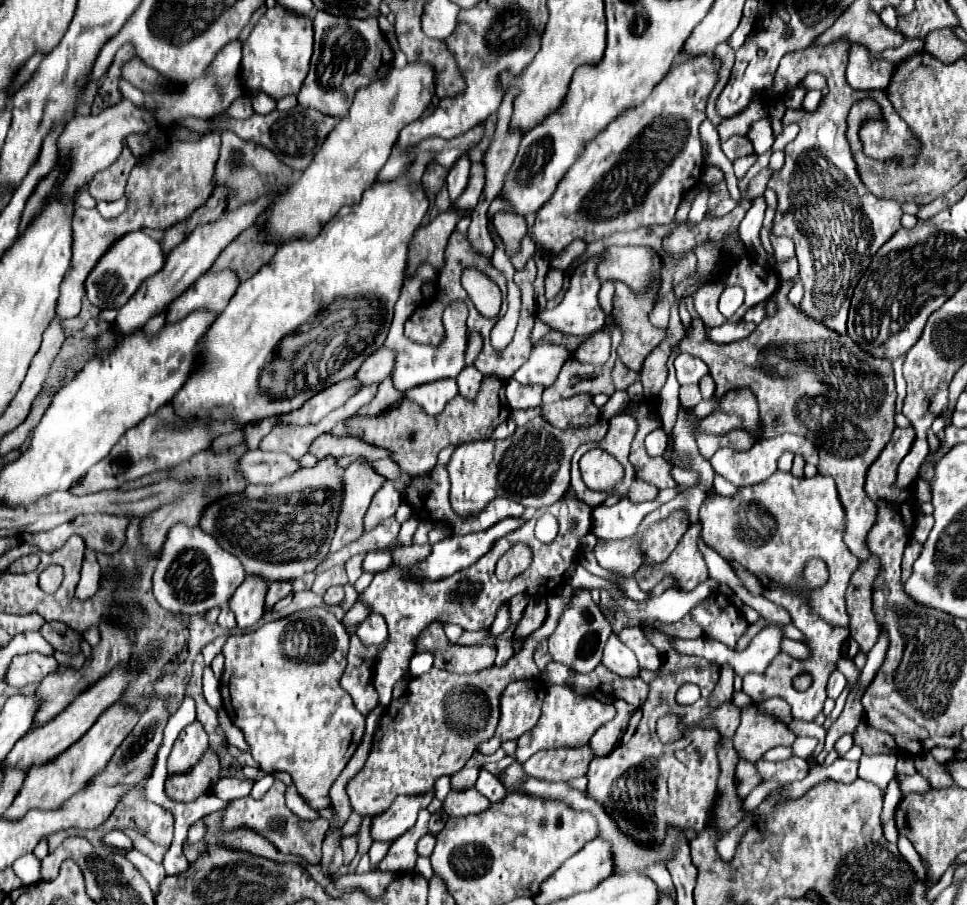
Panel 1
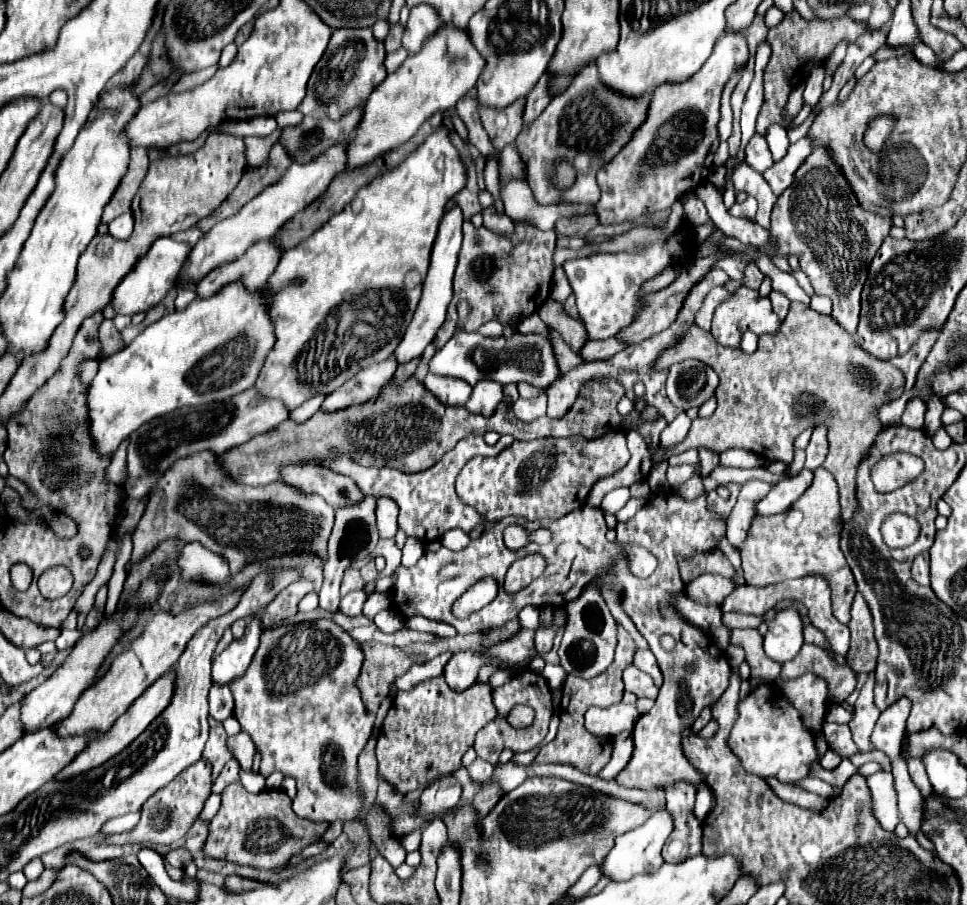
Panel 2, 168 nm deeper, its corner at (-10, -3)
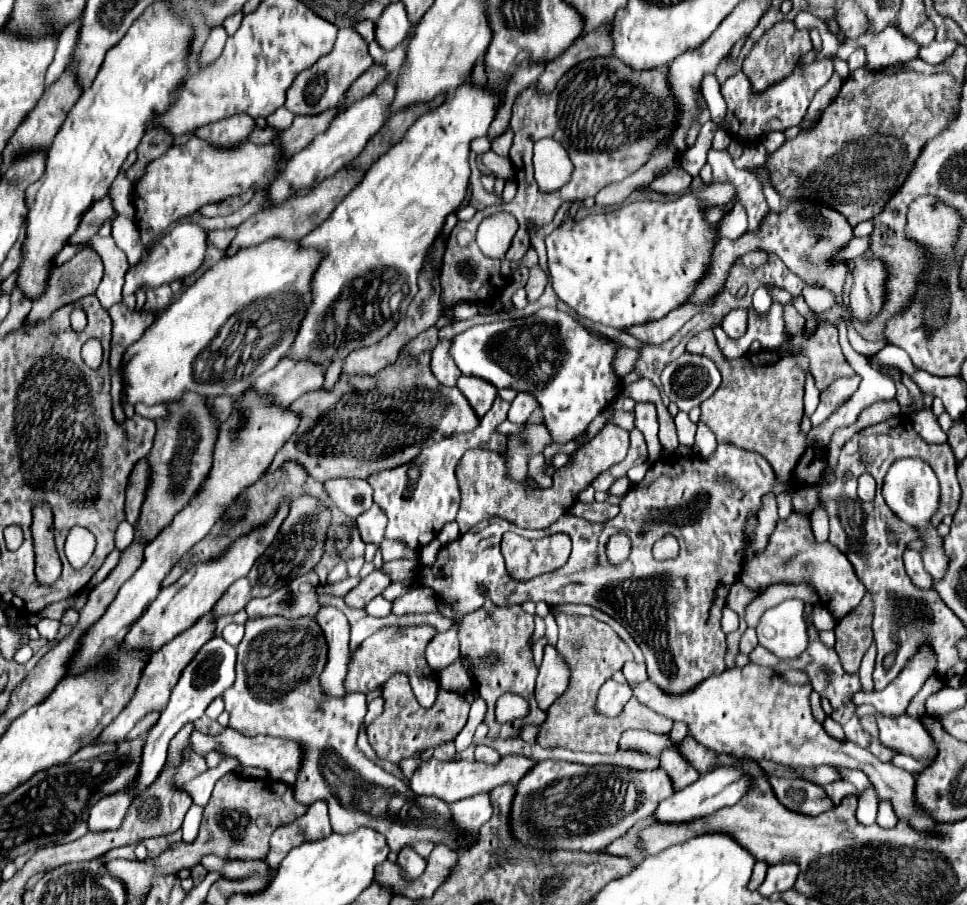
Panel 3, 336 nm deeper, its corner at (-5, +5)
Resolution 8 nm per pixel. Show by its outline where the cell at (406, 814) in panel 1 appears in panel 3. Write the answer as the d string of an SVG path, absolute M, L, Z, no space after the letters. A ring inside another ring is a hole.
M506 756L500 758L498 764L484 764L484 762L440 762L436 758L424 760L414 776L410 778L410 788L416 794L426 794L426 796L438 796L444 802L456 802L468 796L476 796L482 792L488 792L504 782L516 786L516 782L520 782L520 778L524 778L524 774L528 774L528 770L532 770L532 766L536 766L534 758L526 758L526 756Z

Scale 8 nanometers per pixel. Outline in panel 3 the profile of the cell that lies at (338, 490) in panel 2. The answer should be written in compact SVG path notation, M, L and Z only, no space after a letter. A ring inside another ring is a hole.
M338 478L324 482L330 500L350 518L358 518L372 506L372 488L366 480Z

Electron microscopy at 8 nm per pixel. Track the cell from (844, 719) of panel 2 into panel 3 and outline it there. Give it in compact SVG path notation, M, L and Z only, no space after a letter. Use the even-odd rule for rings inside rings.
M869 704L860 705L857 708L857 714L860 717L867 714L873 714L876 717L880 740L884 742L884 746L888 748L892 746L892 750L898 750L902 754L910 754L922 760L930 760L930 756L934 756L936 752L934 742L918 718L910 718L908 714L902 714L900 718L882 716Z

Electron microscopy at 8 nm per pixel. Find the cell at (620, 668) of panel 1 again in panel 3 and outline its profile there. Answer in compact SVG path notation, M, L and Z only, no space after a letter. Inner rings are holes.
M756 664L728 668L720 676L706 678L700 686L688 690L688 694L678 696L660 690L650 680L634 688L634 696L642 704L674 722L684 722L696 742L718 754L732 754L752 760L766 758L776 764L858 768L870 778L880 798L892 800L894 812L900 820L910 822L916 830L932 830L934 820L928 814L922 814L912 798L914 776L892 762L880 762L868 750L856 746L850 740L840 742L828 736L828 732L820 722L814 720L810 712L810 692L812 686L788 684L782 674Z

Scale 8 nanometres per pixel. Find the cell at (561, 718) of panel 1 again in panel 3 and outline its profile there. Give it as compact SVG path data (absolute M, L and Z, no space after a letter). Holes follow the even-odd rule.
M608 680L598 694L598 702L596 702L596 710L600 710L600 714L604 716L618 716L622 712L622 708L626 706L626 702L632 698L632 688L628 684L618 684L614 680Z

